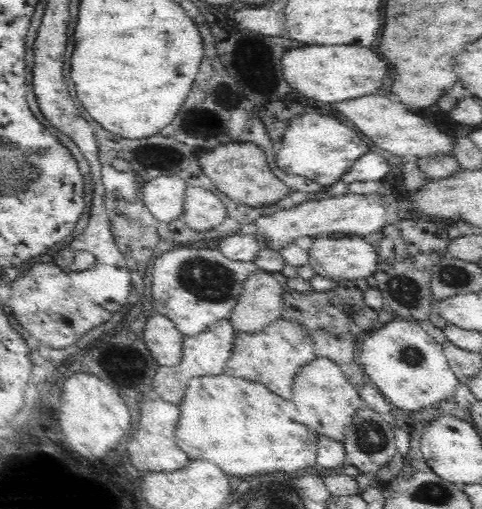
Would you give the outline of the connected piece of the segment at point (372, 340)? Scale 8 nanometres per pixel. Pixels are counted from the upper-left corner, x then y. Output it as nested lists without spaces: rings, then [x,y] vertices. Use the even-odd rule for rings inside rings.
[[[409,319],[390,320],[375,332],[370,332],[362,345],[360,357],[366,380],[378,388],[382,395],[397,408],[406,411],[420,411],[422,407],[436,405],[453,395],[458,387],[459,380],[449,367],[449,361],[444,355],[442,344],[428,335],[428,333],[415,321]]]

